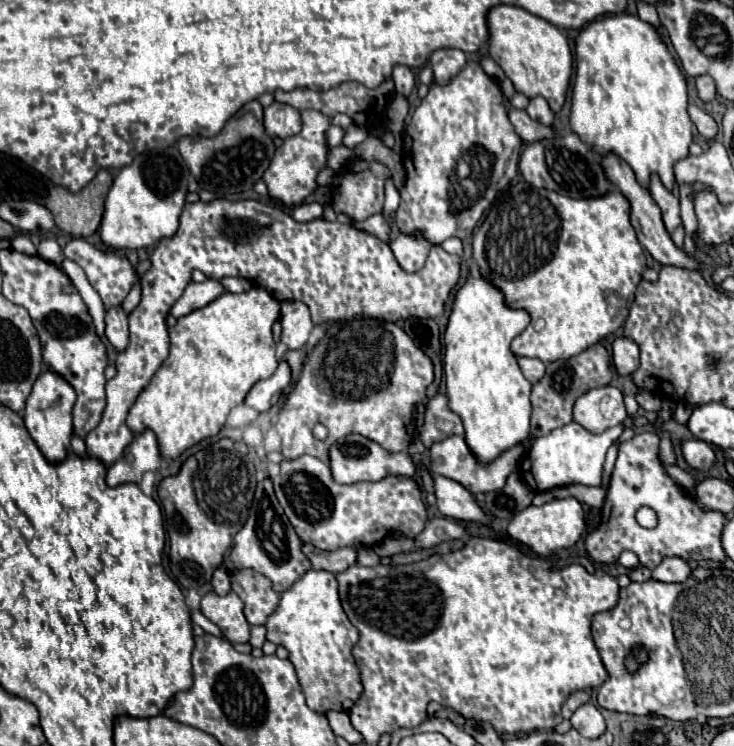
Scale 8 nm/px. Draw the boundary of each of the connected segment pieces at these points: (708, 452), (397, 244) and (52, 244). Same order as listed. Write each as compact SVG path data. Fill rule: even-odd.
M703 440L683 442L683 456L691 468L703 470L703 472L707 472L715 464L715 454L711 446Z
M399 234L395 240L391 240L391 250L399 262L399 266L405 272L419 272L427 260L427 254L431 250L431 244L423 238L413 238Z
M43 240L43 242L37 246L37 254L39 254L43 260L47 260L47 262L59 266L59 268L61 268L61 264L63 264L63 260L65 260L63 248L59 246L57 240Z

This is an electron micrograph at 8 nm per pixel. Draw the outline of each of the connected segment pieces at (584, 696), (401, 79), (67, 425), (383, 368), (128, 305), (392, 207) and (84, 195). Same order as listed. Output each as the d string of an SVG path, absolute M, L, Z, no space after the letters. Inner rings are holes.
M581 690L581 692L573 692L573 694L567 698L565 706L567 706L571 712L575 712L579 706L587 704L589 700L591 700L591 694L589 694L589 692L585 692L585 690Z
M395 66L393 70L393 82L395 82L395 90L403 96L409 96L413 86L415 86L415 78L413 72L407 66Z
M45 370L37 382L33 384L33 392L27 398L27 406L23 410L25 426L35 440L37 448L47 456L47 462L57 464L59 460L65 460L69 454L69 442L73 436L73 422L71 422L71 410L75 404L75 390L55 372Z
M353 318L345 322L335 322L327 328L323 340L307 354L301 376L295 382L291 394L285 400L283 410L277 416L275 428L283 440L281 454L287 460L295 460L303 454L311 454L327 462L329 446L347 434L361 434L389 452L405 452L415 436L413 428L413 408L425 398L427 386L433 382L433 364L421 348L417 348L411 338L393 322L373 320L373 318ZM315 424L325 424L329 430L327 440L317 440L313 436Z
M137 278L135 284L133 284L133 288L131 288L131 292L129 292L127 298L123 300L123 310L125 310L125 312L131 312L131 310L139 304L139 300L141 300L141 282L139 282L139 278Z
M387 178L387 184L385 184L385 208L383 208L385 216L389 216L391 212L395 212L397 206L399 206L399 190L395 188L393 180Z
M99 170L95 180L91 180L89 186L85 186L81 192L73 194L73 192L67 192L65 188L61 186L53 186L45 198L45 206L51 210L51 214L55 216L55 224L71 234L71 236L77 236L77 238L85 238L85 236L91 236L99 224L101 224L101 216L103 216L103 202L105 202L105 194L109 192L113 184L113 178L107 170Z

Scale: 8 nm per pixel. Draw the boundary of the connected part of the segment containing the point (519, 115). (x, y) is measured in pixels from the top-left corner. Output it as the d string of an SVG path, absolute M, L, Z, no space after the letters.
M509 108L509 120L523 142L537 142L537 140L545 140L545 138L553 136L553 130L549 126L543 126L543 124L531 120L525 110Z

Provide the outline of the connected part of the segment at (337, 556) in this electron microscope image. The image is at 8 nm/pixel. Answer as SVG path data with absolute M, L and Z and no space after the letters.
M311 544L303 546L303 552L311 560L315 570L327 570L331 574L345 572L351 564L357 562L357 550L355 548L339 548L331 552L323 552L317 548L311 548Z

